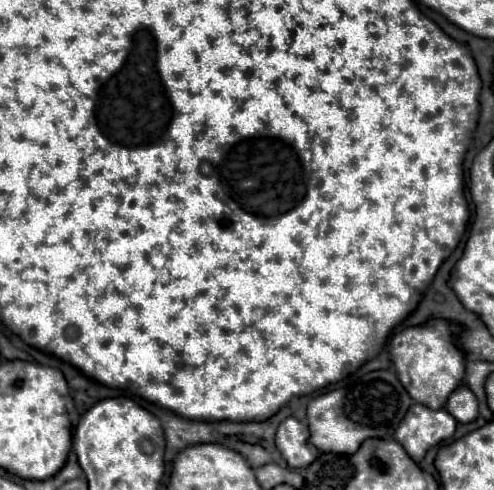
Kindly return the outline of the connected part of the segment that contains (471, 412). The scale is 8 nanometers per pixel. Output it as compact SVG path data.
M462 384L462 386L458 386L458 388L452 392L452 396L448 398L446 410L448 410L458 422L468 424L468 422L476 420L476 416L478 416L478 400L476 400L476 396L472 394L472 390L470 390L466 384Z

